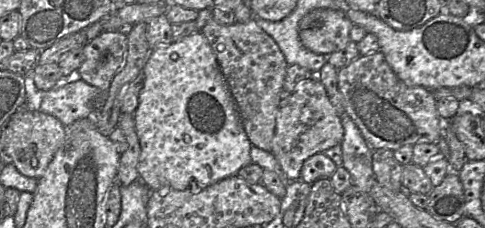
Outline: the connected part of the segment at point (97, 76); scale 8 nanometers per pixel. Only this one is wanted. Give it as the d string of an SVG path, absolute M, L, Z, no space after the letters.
M126 30L102 32L88 41L82 49L84 61L78 69L78 73L82 80L99 89L99 94L92 101L93 111L99 112L107 101L113 78L125 61L128 50L127 32Z

